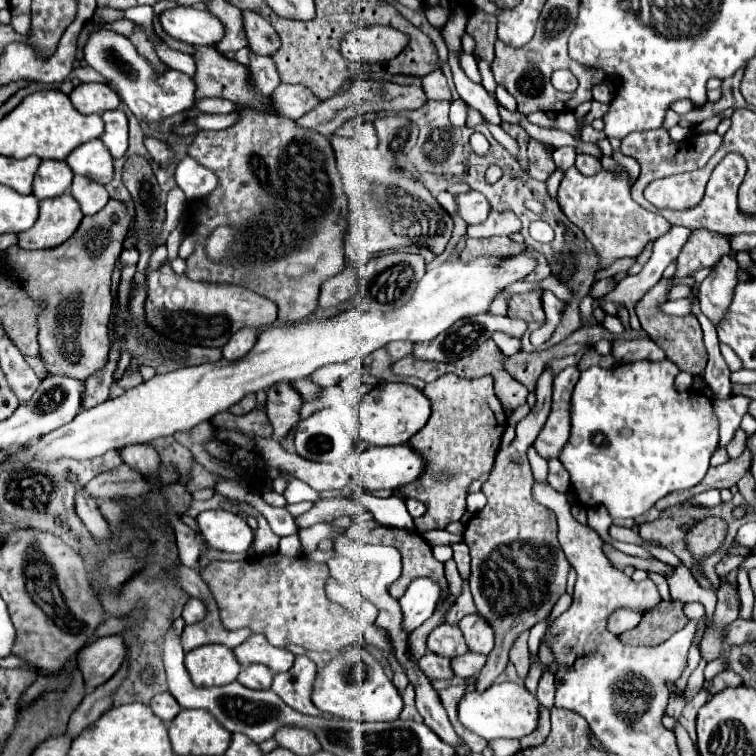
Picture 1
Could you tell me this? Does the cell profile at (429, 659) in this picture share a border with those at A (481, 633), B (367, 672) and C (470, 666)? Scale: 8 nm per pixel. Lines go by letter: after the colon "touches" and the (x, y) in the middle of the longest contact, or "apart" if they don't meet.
A: apart
B: apart
C: touches (451, 667)

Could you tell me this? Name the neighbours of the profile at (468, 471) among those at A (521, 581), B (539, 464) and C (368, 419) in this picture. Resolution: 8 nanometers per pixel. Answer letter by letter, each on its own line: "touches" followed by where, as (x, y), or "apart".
A: touches (495, 457)
B: apart
C: touches (429, 416)

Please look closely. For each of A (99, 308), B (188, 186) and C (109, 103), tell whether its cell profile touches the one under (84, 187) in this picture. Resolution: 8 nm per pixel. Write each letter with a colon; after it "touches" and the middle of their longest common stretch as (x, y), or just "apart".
A: touches (99, 210)
B: apart
C: apart

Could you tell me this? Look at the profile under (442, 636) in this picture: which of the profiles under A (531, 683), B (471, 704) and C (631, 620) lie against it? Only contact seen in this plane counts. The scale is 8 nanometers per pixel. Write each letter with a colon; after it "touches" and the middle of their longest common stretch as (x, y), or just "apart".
A: apart
B: apart
C: apart

